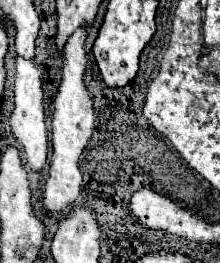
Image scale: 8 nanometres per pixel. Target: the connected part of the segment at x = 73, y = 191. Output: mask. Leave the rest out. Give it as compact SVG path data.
M86 23L72 33L64 45L62 51L62 83L54 99L54 117L52 117L52 159L50 159L50 175L46 179L46 189L44 189L44 209L48 215L62 213L68 207L76 203L80 197L80 183L82 183L82 173L78 167L80 155L84 151L84 145L90 141L92 131L94 131L94 107L92 107L92 97L84 85L84 71L86 71Z

